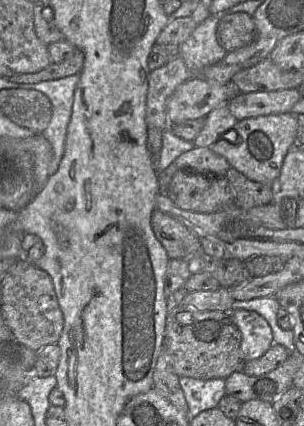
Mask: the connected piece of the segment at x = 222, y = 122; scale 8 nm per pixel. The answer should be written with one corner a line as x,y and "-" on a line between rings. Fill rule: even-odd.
227,104
218,106
212,110
205,118
205,124
198,136
192,141
196,147
210,147
222,135
227,140
224,133
232,130
238,120
232,115

